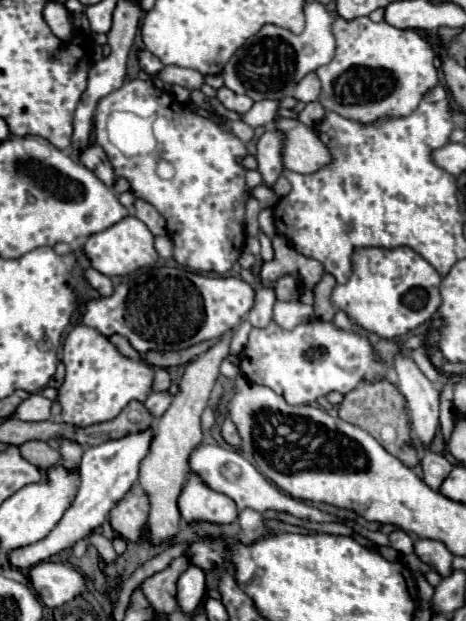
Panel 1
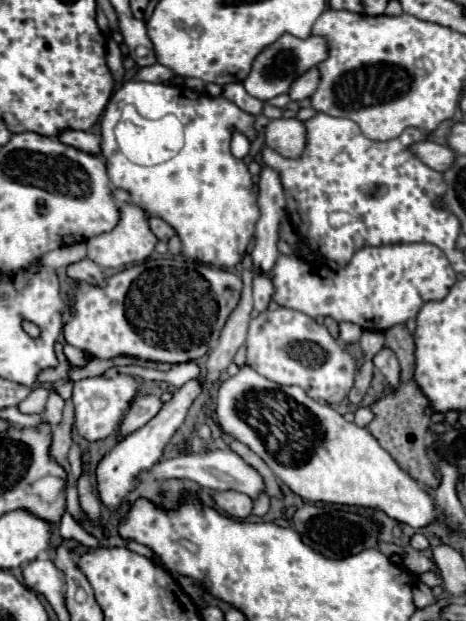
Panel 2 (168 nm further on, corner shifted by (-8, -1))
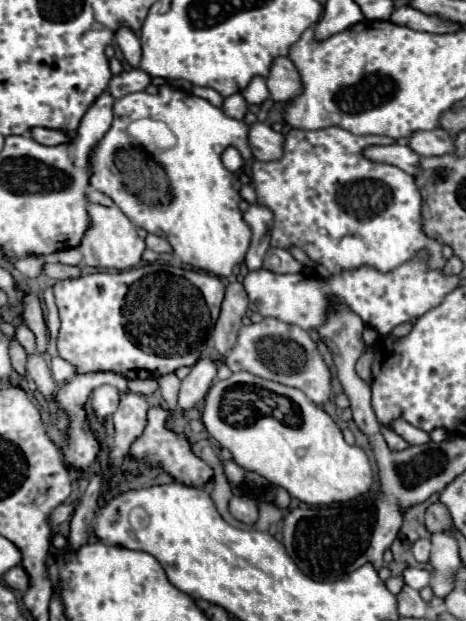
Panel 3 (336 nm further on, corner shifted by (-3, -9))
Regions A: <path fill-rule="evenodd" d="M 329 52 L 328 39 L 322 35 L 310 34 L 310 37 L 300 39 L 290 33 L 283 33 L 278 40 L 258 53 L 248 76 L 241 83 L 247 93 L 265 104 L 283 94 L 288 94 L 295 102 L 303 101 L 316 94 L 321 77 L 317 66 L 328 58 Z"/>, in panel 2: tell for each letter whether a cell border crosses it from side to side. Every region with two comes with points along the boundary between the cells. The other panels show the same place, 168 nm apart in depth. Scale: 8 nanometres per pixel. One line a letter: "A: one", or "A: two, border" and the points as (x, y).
A: two, border (316, 68), (313, 67), (304, 72), (289, 87), (287, 93)

